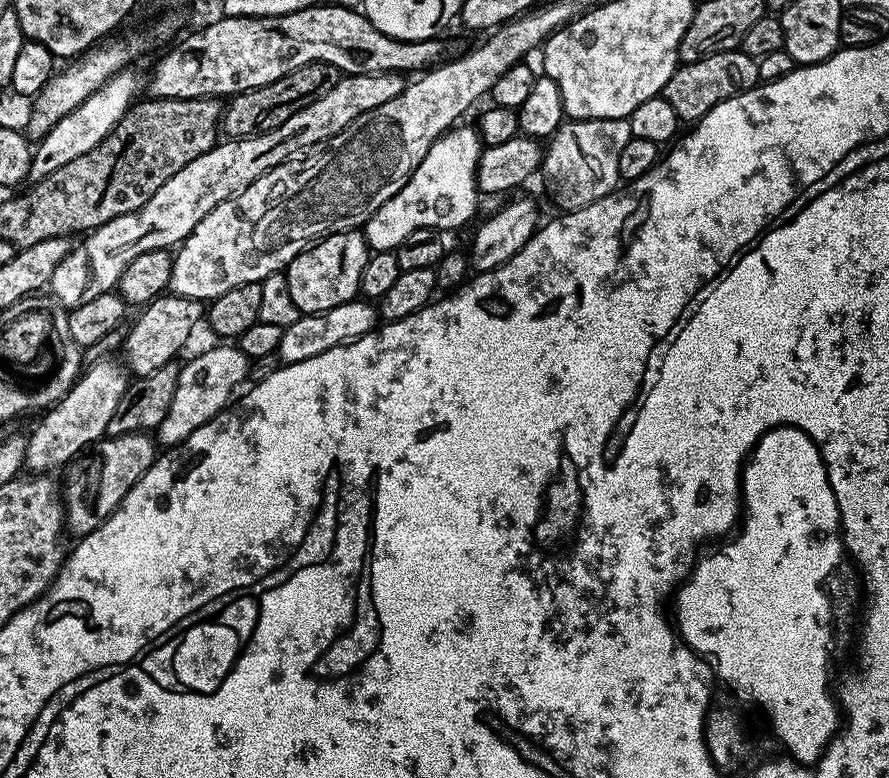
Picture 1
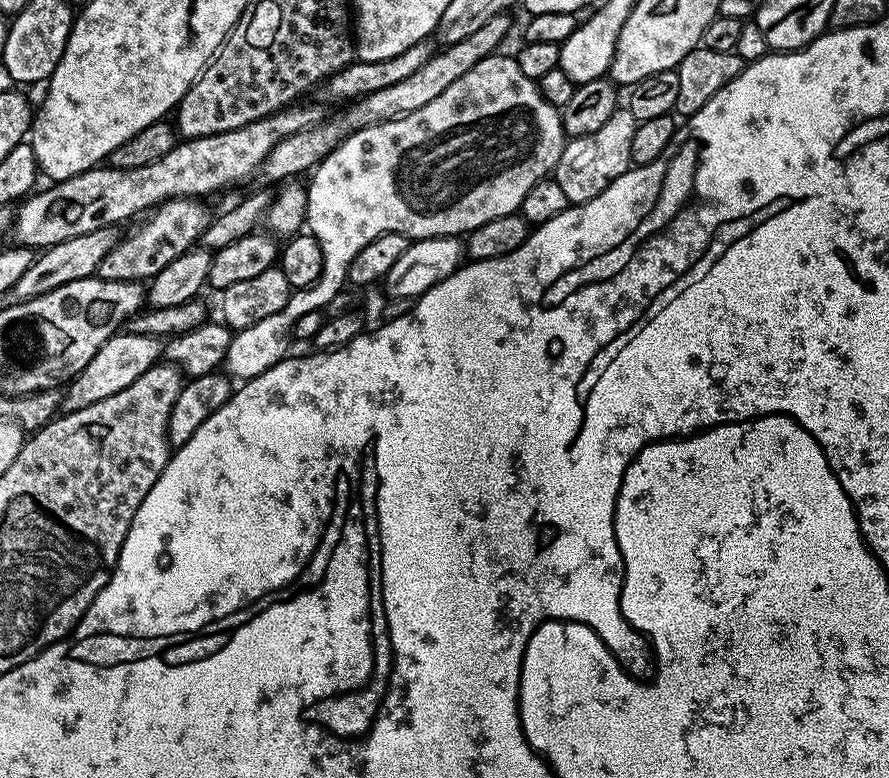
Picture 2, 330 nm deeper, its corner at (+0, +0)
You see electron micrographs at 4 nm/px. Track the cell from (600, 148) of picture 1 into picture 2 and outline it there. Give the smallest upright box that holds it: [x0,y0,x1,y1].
[554,106,637,205]

